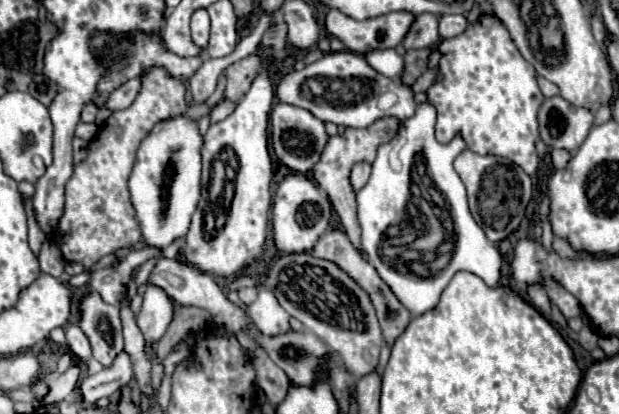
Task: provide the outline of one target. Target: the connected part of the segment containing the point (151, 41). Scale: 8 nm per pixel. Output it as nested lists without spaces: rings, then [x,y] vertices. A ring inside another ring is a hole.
[[[130,31],[130,33],[122,33],[122,35],[110,35],[110,33],[94,33],[88,41],[90,51],[94,55],[94,59],[104,67],[104,75],[96,87],[96,97],[94,97],[94,105],[96,107],[104,107],[108,101],[108,95],[118,89],[120,85],[124,85],[126,81],[134,79],[134,77],[142,77],[146,71],[150,71],[152,67],[162,67],[166,69],[170,75],[174,77],[192,77],[196,73],[196,69],[202,65],[202,57],[178,57],[172,51],[168,51],[164,47],[164,43],[150,33],[144,31]]]

